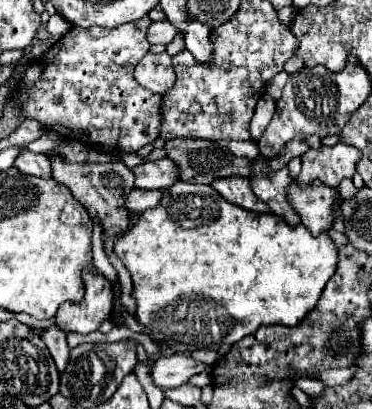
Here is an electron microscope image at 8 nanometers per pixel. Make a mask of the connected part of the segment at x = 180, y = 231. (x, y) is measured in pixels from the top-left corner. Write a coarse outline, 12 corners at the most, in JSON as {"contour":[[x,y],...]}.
{"contour":[[175,182],[115,240],[175,352],[295,326],[327,232]]}

